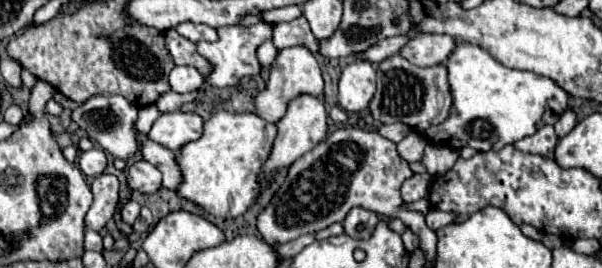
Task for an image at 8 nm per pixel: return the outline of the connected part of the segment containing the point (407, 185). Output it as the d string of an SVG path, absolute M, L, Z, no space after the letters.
M415 173L413 179L405 179L405 183L401 185L401 197L407 203L419 201L429 193L429 185L431 185L431 175L429 173Z

